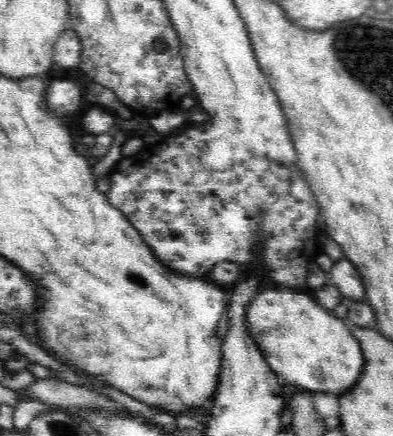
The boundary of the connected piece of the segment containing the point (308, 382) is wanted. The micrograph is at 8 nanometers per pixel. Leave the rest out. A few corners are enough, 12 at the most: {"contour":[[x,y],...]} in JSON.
{"contour":[[258,292],[249,334],[283,384],[336,395],[364,367],[306,292]]}

